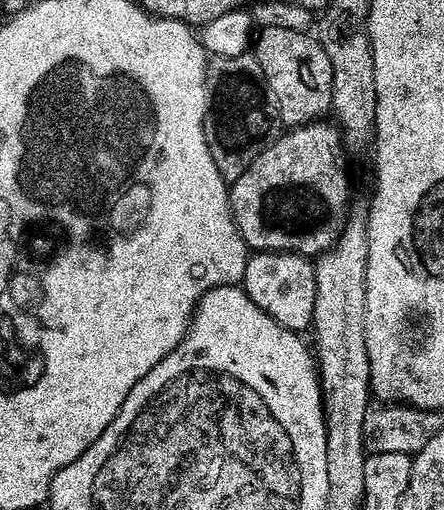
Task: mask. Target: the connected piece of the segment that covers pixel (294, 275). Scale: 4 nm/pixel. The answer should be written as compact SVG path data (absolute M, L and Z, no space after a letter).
M257 251L252 254L245 268L243 288L245 294L253 300L258 307L271 319L275 319L284 329L294 331L308 330L313 324L313 312L315 311L315 271L314 262L308 257L302 257L300 253L288 251Z

